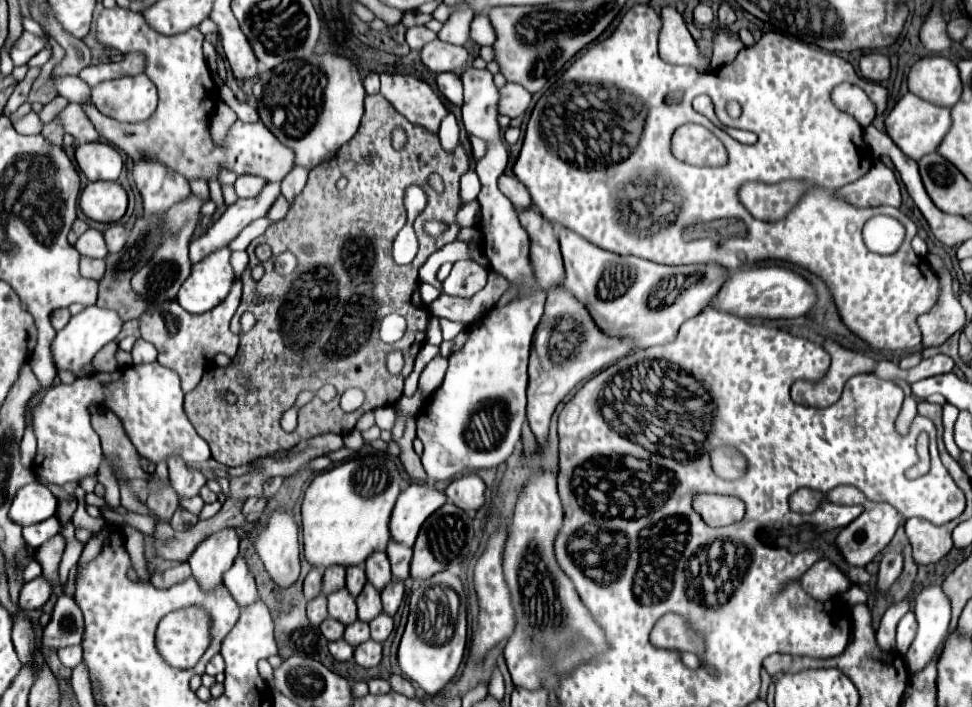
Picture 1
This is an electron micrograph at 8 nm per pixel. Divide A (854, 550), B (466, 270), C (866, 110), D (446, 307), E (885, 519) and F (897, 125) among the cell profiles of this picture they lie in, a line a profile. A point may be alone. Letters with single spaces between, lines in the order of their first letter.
A E
B
C
D
F

